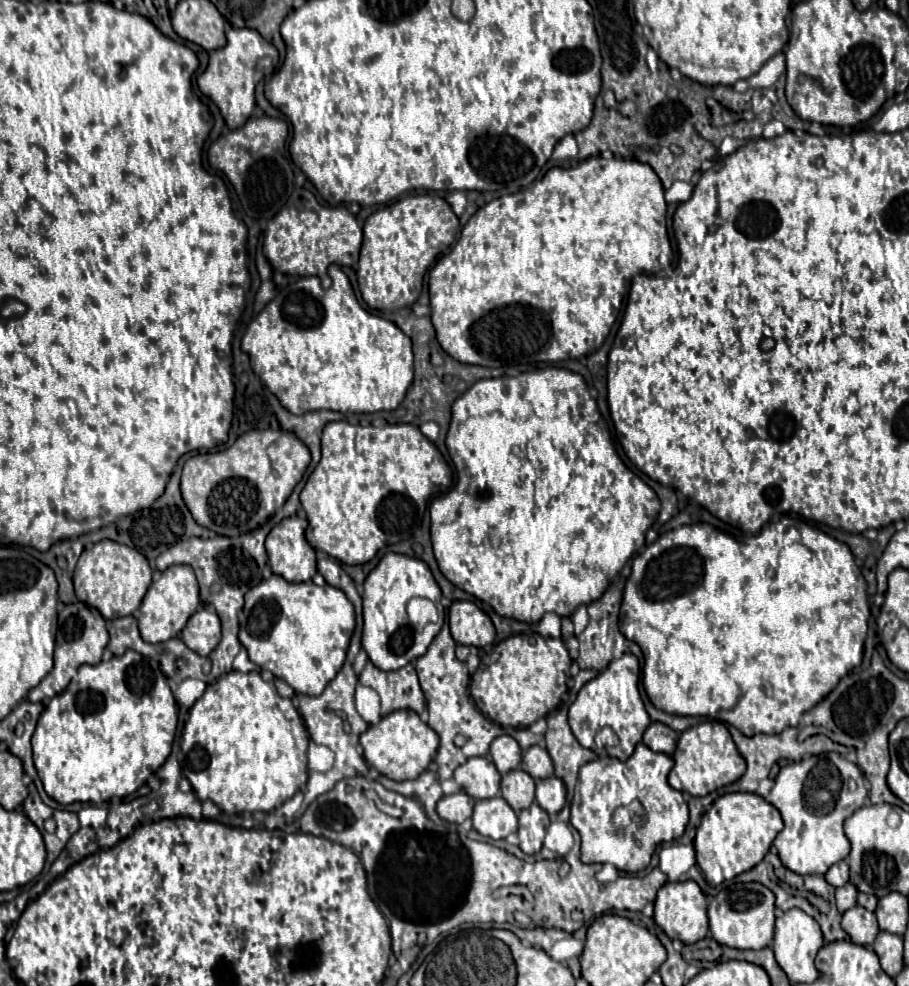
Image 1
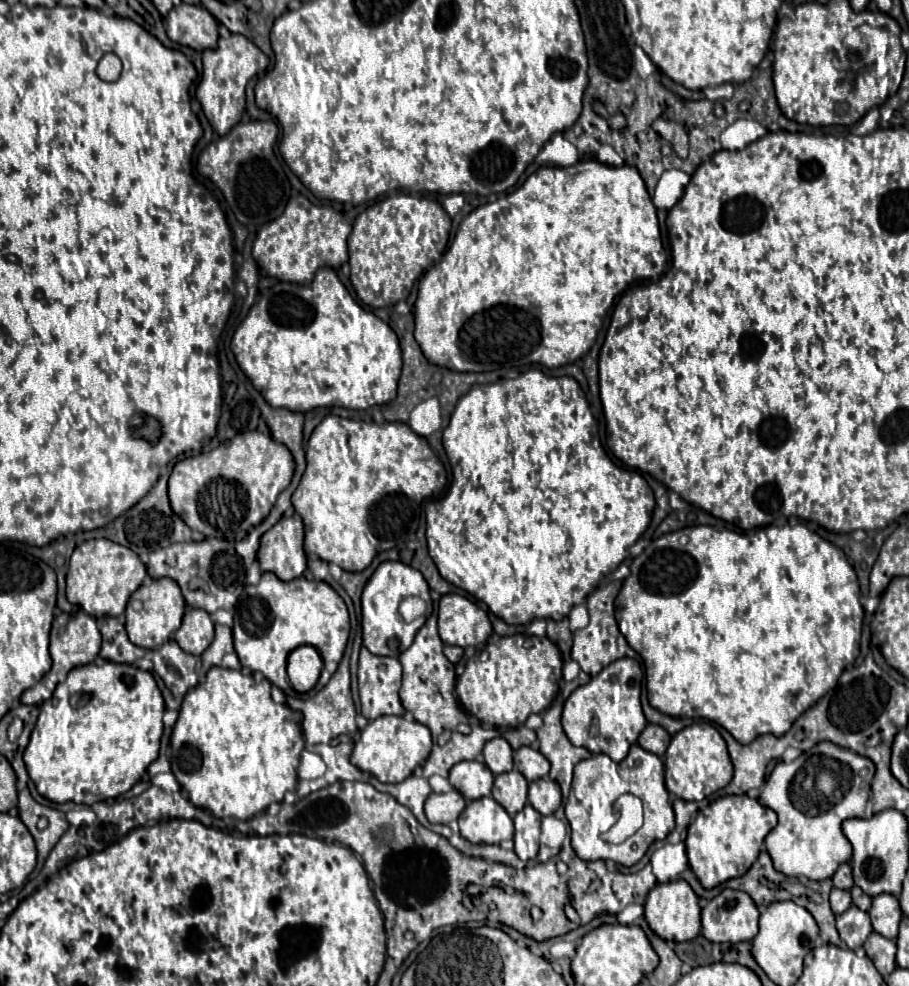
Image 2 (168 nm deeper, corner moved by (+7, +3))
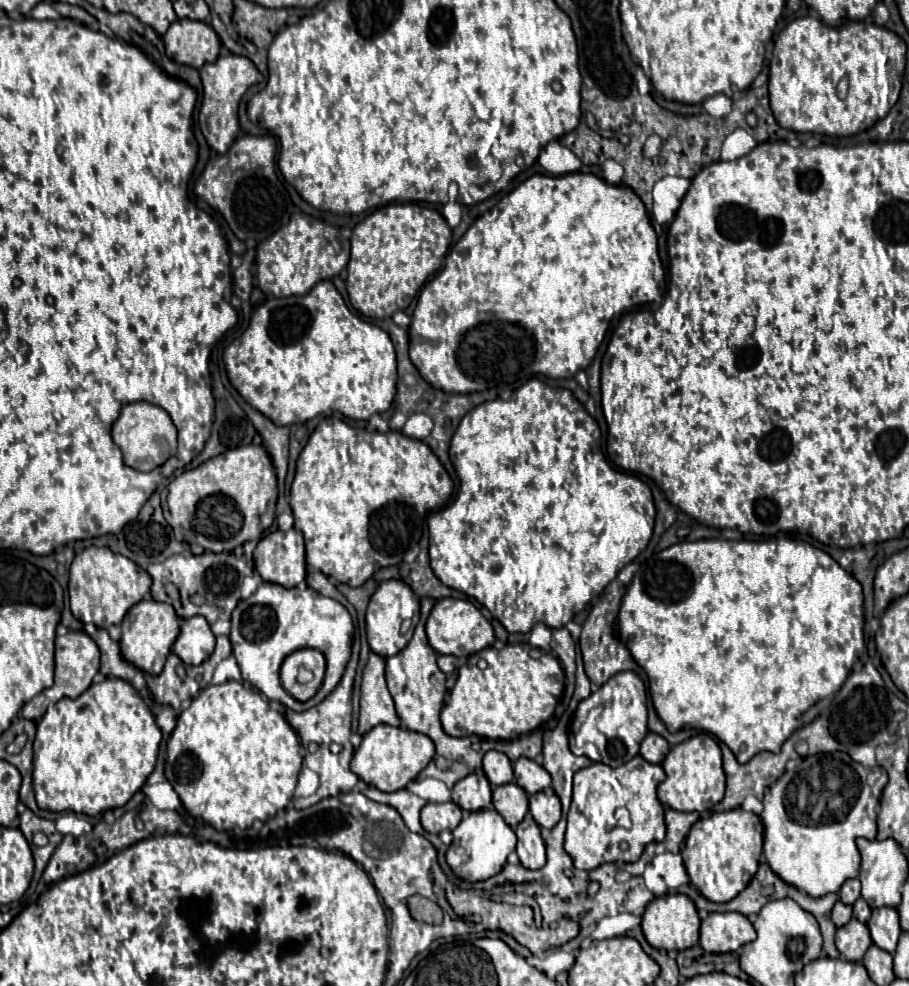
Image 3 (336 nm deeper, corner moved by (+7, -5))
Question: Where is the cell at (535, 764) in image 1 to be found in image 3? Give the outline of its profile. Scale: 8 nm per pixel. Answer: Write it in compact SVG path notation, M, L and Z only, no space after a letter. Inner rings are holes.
M521 757L513 763L517 785L521 785L527 793L539 793L541 789L551 787L551 775L533 759Z

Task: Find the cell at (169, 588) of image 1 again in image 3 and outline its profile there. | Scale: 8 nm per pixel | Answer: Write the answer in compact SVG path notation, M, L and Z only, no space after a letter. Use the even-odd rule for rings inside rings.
M143 599L129 609L129 613L121 623L121 641L119 641L121 657L149 675L159 675L163 671L165 659L171 653L177 635L179 635L179 617L175 615L175 609L169 603Z

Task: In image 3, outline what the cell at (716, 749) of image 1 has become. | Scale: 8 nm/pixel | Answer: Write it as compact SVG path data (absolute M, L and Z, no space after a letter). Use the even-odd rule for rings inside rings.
M699 733L679 745L675 745L665 761L663 771L667 779L657 787L657 797L663 805L675 811L703 813L719 803L725 795L725 773L721 767L721 749L709 733Z

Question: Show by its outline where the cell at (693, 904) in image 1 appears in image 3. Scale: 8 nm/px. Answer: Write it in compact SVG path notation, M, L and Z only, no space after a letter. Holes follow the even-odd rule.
M681 893L655 897L643 913L641 927L643 927L643 935L645 935L647 943L655 949L681 951L681 949L689 949L689 947L699 943L699 915L697 915L697 909L695 909L693 901L687 895L681 895Z

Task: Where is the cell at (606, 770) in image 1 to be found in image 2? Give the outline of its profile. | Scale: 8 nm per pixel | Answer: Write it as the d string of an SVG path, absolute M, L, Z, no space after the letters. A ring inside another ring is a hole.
M637 743L631 745L627 757L621 763L611 761L611 757L603 753L591 755L589 759L579 761L575 765L575 775L573 775L571 793L565 805L565 815L571 825L571 845L577 857L585 861L611 859L625 867L635 865L645 855L645 851L649 849L653 841L665 839L675 829L675 813L673 813L673 807L669 803L669 793L663 783L663 761L655 753L649 753L643 747L639 747ZM625 793L633 793L639 799L645 799L645 823L627 841L623 841L621 845L613 845L601 839L599 815L607 815L609 807L615 811L613 805L617 805L617 799Z

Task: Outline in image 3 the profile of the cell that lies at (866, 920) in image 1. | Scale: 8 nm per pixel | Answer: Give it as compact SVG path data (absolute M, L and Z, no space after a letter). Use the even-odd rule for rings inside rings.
M851 919L847 925L837 929L835 935L835 945L839 949L839 953L847 959L847 961L861 961L865 951L871 947L871 935L865 923L859 923L857 919Z

